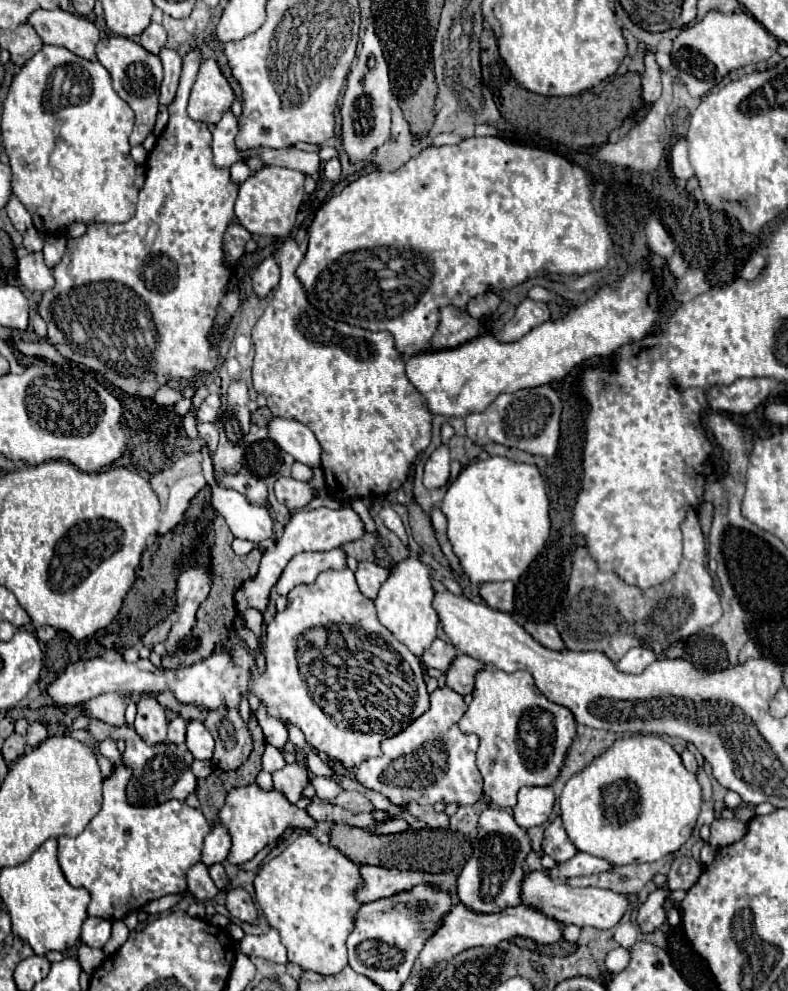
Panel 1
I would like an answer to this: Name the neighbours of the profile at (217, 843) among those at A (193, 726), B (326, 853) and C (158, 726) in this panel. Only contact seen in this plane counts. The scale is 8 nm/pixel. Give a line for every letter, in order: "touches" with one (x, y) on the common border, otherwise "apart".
A: apart
B: apart
C: apart

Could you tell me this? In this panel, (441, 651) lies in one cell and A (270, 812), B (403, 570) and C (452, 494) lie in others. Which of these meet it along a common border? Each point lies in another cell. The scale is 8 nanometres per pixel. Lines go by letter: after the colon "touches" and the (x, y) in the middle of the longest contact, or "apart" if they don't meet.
A: apart
B: touches (428, 647)
C: apart

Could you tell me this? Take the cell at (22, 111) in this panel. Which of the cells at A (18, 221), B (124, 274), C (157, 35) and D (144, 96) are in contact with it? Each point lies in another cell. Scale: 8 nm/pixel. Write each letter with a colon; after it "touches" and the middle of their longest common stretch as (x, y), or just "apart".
A: touches (24, 206)
B: touches (119, 222)
C: apart
D: touches (121, 98)

